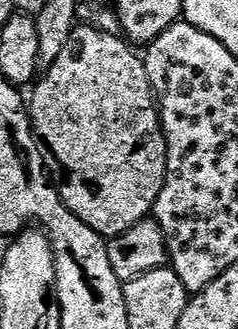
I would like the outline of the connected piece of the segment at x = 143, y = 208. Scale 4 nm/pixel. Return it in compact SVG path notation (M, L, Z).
M75 25L60 56L45 67L28 94L30 125L42 147L42 161L59 196L88 228L107 240L151 217L166 179L166 137L158 119L156 95L150 87L146 63L125 37L115 34L94 26Z

